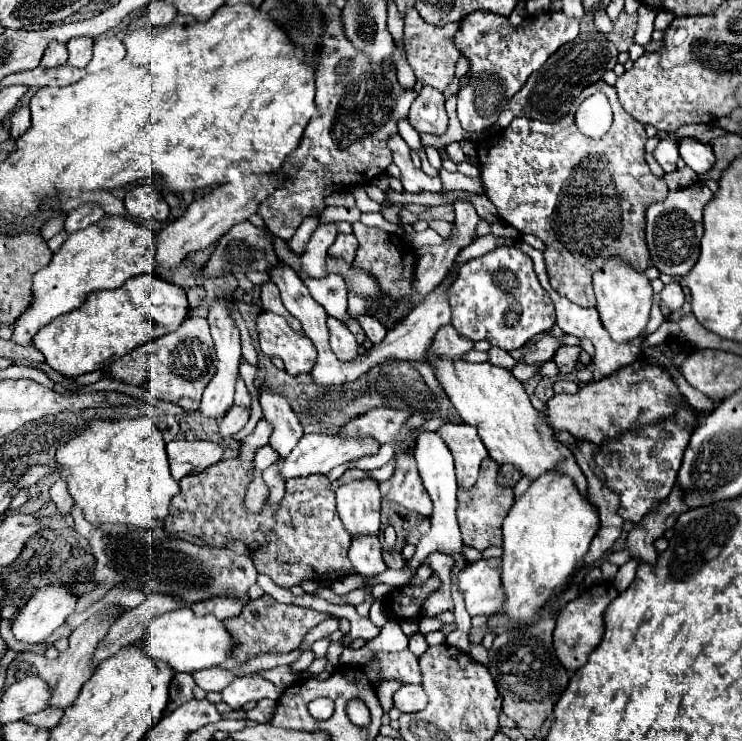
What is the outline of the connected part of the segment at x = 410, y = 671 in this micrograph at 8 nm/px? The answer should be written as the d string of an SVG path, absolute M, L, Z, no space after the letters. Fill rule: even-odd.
M405 649L399 653L375 653L375 657L379 657L381 661L381 679L389 679L395 677L403 683L421 683L421 671L419 671L419 663L417 657Z

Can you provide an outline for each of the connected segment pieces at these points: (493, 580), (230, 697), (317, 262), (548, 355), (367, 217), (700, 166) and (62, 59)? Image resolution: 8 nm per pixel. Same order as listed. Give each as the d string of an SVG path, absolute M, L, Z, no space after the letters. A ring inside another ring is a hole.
M481 559L457 575L457 587L465 595L465 609L471 617L495 615L501 611L501 559Z
M237 677L231 685L227 685L221 691L223 701L231 709L241 709L245 703L261 701L265 697L277 701L279 695L281 695L281 691L273 683L269 683L269 681L261 679L261 677Z
M335 223L319 225L315 229L315 233L311 235L309 243L305 245L305 249L301 253L301 271L307 277L321 279L321 277L327 277L329 275L325 271L325 265L327 265L327 249L335 241L335 237L337 237Z
M543 335L539 341L531 343L523 355L523 361L525 363L545 363L549 359L553 359L553 353L555 349L561 347L561 337L555 337L555 335Z
M380 212L362 213L361 220L364 221L364 224L369 227L377 227L390 233L399 235L399 237L401 237L404 233L403 229L398 225L385 220Z
M681 139L679 141L679 153L681 159L689 169L693 169L697 175L707 173L715 165L715 153L711 145L701 143L697 139Z
M53 41L49 43L49 49L45 51L43 59L41 59L41 67L45 69L53 69L53 67L59 67L59 65L65 65L67 63L67 47Z

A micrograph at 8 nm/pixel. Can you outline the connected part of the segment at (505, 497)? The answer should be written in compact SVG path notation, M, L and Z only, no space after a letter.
M489 456L483 460L479 470L477 483L469 491L459 491L459 505L457 505L457 521L461 527L463 543L483 551L491 545L501 545L501 523L509 509L513 507L513 489L501 489L497 485L497 471L499 465Z

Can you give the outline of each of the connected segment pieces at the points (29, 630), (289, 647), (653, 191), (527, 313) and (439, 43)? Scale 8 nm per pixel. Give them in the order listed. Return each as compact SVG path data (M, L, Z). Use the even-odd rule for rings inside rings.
M61 585L41 587L13 621L13 635L21 643L43 643L75 609L77 597Z
M265 593L261 599L249 601L237 617L225 619L223 623L235 635L235 639L239 643L235 657L247 661L261 653L291 653L293 649L297 649L301 645L303 637L325 617L327 617L327 613L319 613L315 609L307 609L307 607L299 607L299 605L279 603L277 599L273 599L271 595Z
M597 81L583 89L581 97L573 101L571 111L555 123L539 123L527 117L515 117L507 129L489 135L477 143L477 161L481 169L481 183L489 201L497 207L499 217L513 225L519 233L531 233L545 243L545 267L549 273L551 287L565 295L569 301L581 307L595 307L593 273L601 269L609 257L621 257L637 271L649 267L649 253L645 245L645 209L653 201L667 197L667 185L663 177L655 177L645 161L647 133L643 125L623 111L615 87L605 81ZM593 93L605 93L613 107L613 125L601 141L593 141L579 133L575 127L575 111L581 101Z
M497 247L479 259L467 261L459 269L453 285L449 287L447 299L449 299L451 313L453 313L451 325L461 333L461 337L465 337L469 341L489 341L491 347L499 347L505 351L521 349L531 337L545 333L555 325L553 303L551 303L547 291L537 281L531 257L527 257L525 253L521 253L515 247Z
M409 9L409 13L405 15L405 37L403 37L403 41L405 41L405 51L407 51L407 63L415 71L417 81L421 81L423 85L429 85L441 93L455 79L455 63L461 55L457 45L453 45L455 31L457 31L455 23L447 23L443 27L429 25L415 9Z

